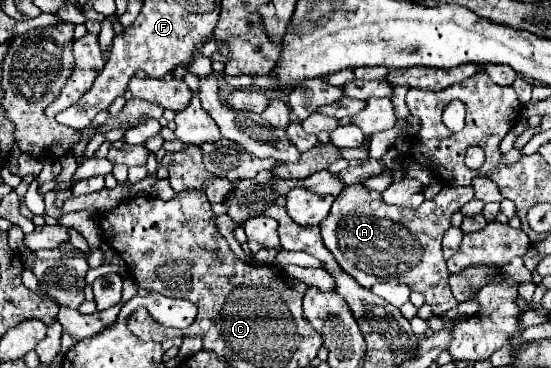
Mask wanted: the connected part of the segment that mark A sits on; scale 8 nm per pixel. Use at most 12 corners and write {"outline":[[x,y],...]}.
{"outline":[[355,183],[321,237],[359,285],[405,283],[457,307],[441,239],[473,187],[421,207]]}

